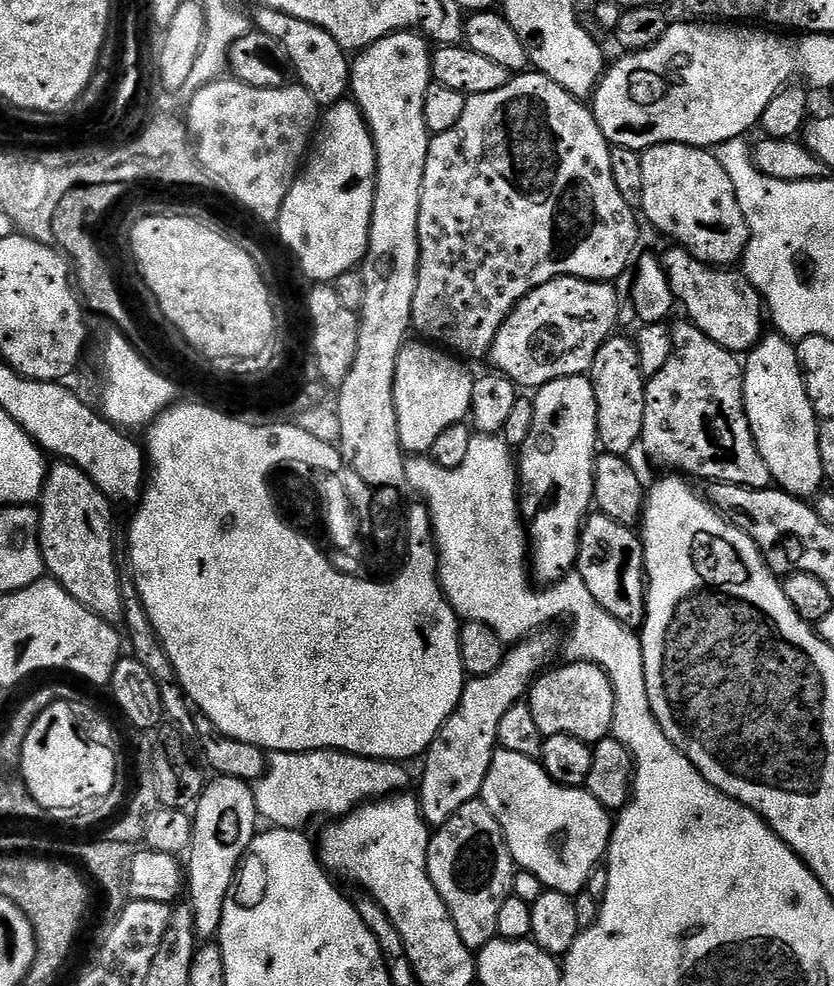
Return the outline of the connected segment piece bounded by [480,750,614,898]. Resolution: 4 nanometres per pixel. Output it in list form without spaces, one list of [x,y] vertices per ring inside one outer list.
[[[497,750],[492,754],[492,765],[486,774],[480,796],[490,814],[494,814],[517,869],[538,874],[545,889],[573,898],[587,889],[592,872],[608,855],[608,843],[612,840],[614,827],[614,820],[608,809],[602,806],[602,802],[598,802],[598,798],[588,793],[587,787],[571,788],[554,782],[550,774],[546,774],[539,759],[531,760],[522,754]]]

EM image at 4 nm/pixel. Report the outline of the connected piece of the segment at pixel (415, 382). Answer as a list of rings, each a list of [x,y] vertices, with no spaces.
[[[428,342],[412,343],[405,343],[398,354],[396,395],[400,398],[408,396],[409,406],[416,408],[415,451],[428,454],[442,430],[450,430],[450,426],[469,419],[474,376],[460,365],[463,363],[455,355]]]

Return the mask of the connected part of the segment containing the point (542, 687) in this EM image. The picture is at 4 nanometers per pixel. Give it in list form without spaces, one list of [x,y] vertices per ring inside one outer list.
[[[585,660],[568,662],[563,666],[565,668],[553,667],[545,671],[529,687],[526,702],[530,706],[530,714],[534,714],[538,730],[542,730],[544,736],[570,734],[570,738],[578,738],[589,746],[609,739],[616,699],[607,672]]]

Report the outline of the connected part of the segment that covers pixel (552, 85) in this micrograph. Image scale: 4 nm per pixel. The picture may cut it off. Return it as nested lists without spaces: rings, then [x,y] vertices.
[[[525,70],[513,75],[502,90],[469,96],[466,110],[462,110],[462,118],[458,118],[458,126],[454,126],[454,130],[435,133],[428,142],[426,174],[422,178],[422,198],[418,210],[420,265],[418,286],[414,290],[412,328],[420,331],[425,341],[435,342],[457,357],[469,356],[472,360],[480,360],[484,356],[485,359],[492,351],[492,343],[502,322],[506,322],[517,302],[538,286],[556,280],[559,276],[612,282],[615,281],[615,276],[622,275],[627,268],[629,271],[637,255],[636,243],[640,240],[640,228],[636,225],[635,214],[632,213],[635,212],[633,205],[628,204],[626,198],[618,194],[618,186],[614,186],[614,174],[610,174],[612,149],[613,145],[609,144],[602,134],[596,117],[592,115],[591,107],[562,90],[558,82],[554,82],[542,72]]]

